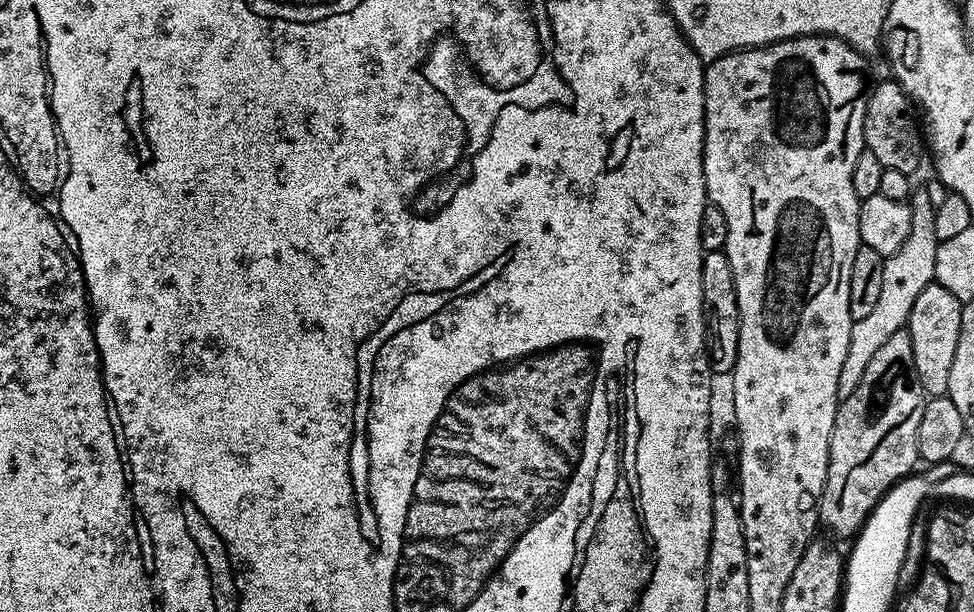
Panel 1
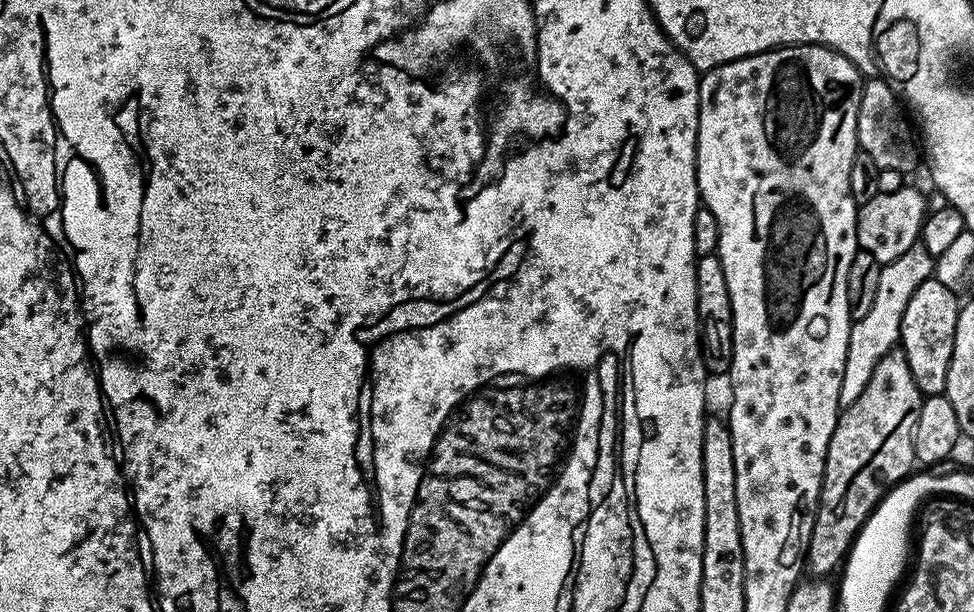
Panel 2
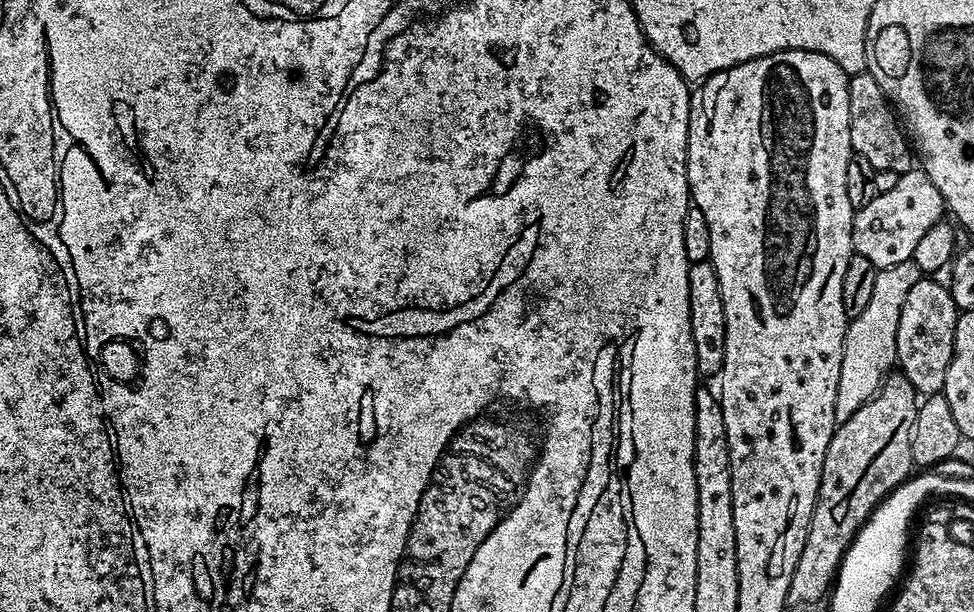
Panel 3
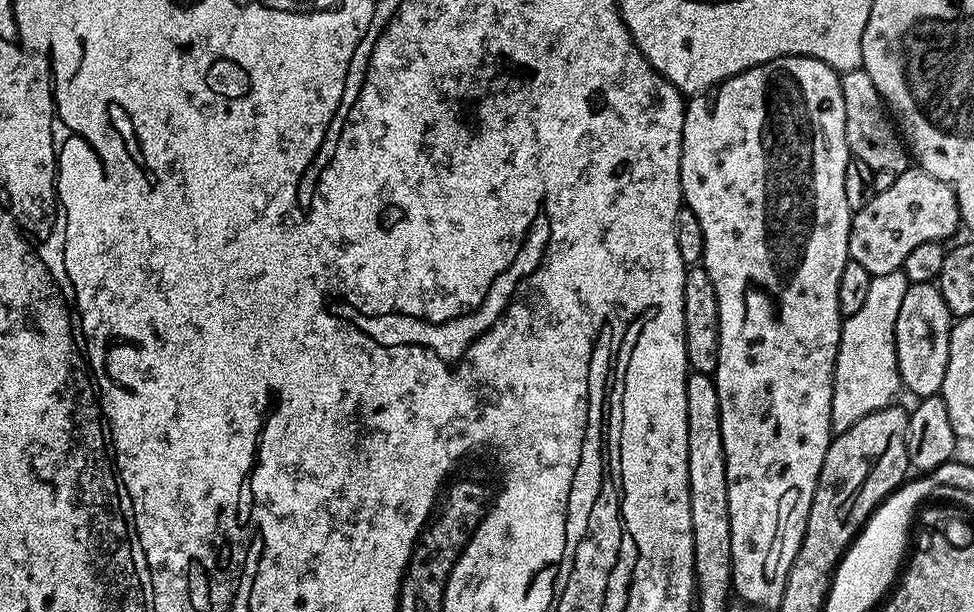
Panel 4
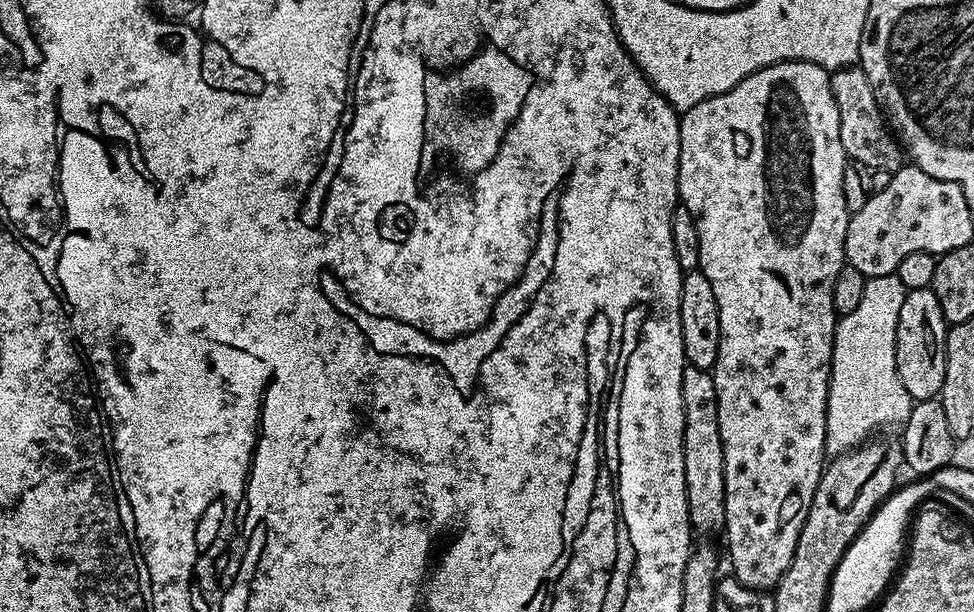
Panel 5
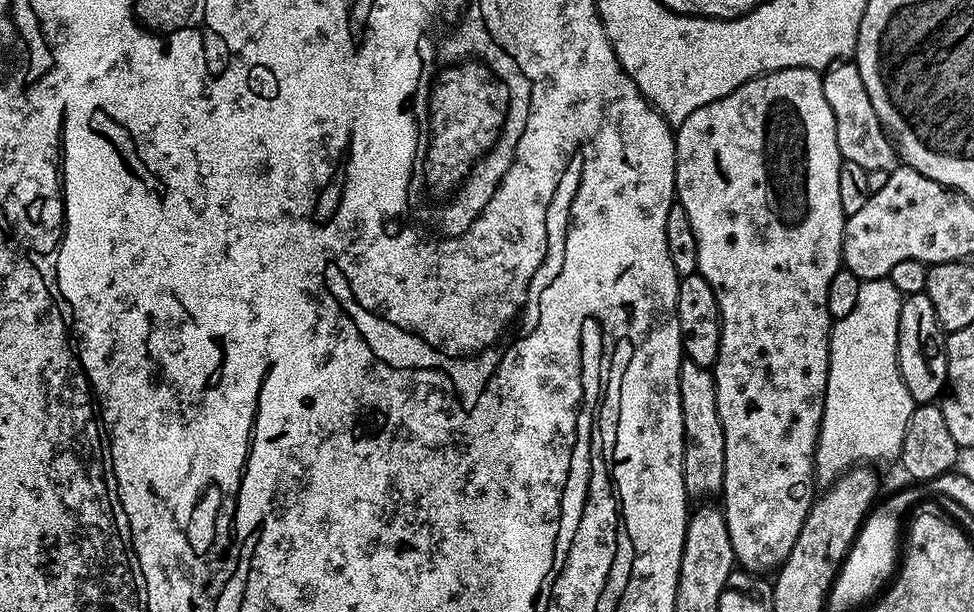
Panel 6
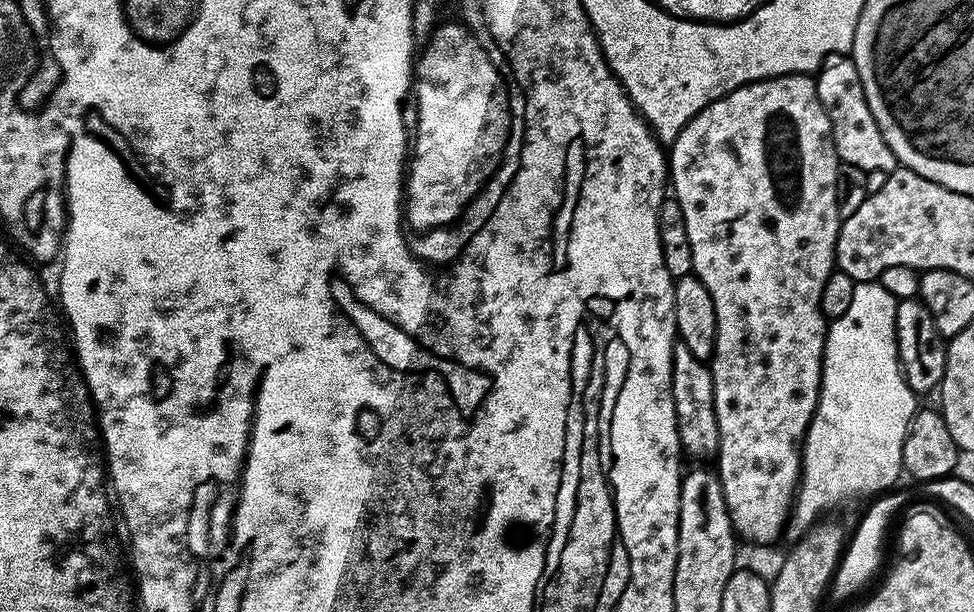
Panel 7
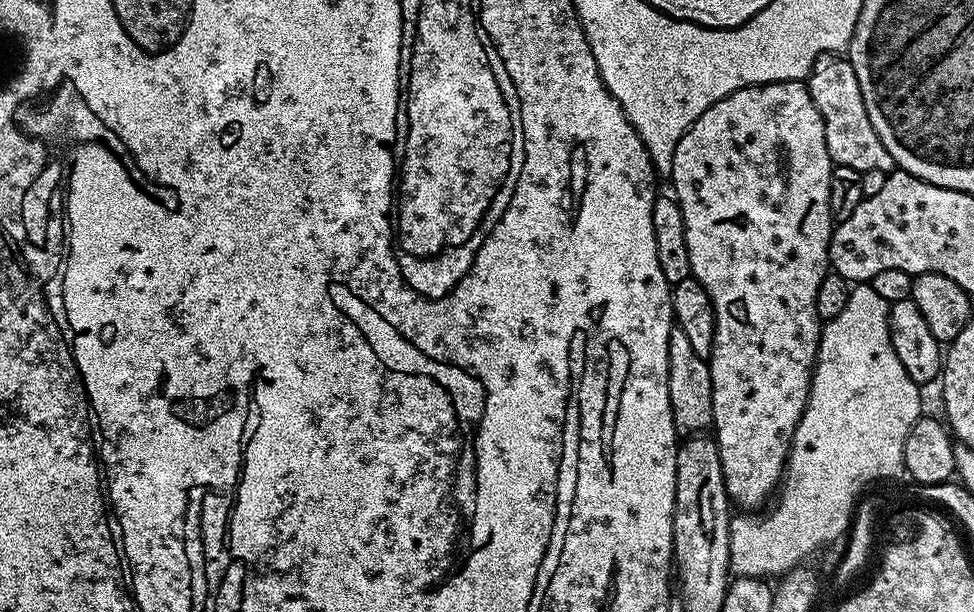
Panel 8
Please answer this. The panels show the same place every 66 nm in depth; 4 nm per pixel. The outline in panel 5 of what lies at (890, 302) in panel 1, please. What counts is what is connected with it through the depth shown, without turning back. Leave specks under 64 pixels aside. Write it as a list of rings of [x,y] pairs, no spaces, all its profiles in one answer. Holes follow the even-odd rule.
[[[894,274],[869,276],[858,306],[849,316],[841,316],[836,321],[824,439],[824,450],[829,457],[859,448],[869,437],[879,433],[876,432],[879,428],[903,425],[910,414],[914,401],[906,394],[896,365],[898,314],[907,293],[908,289]]]

